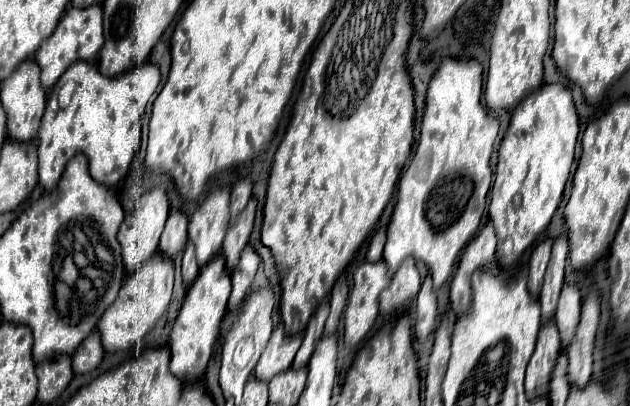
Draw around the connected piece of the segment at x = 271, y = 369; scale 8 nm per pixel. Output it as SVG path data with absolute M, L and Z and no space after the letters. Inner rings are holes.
M277 326L271 334L267 348L259 358L259 364L255 366L255 376L259 376L259 380L263 382L269 382L279 372L289 370L301 346L301 340L303 336L287 336L283 326Z

